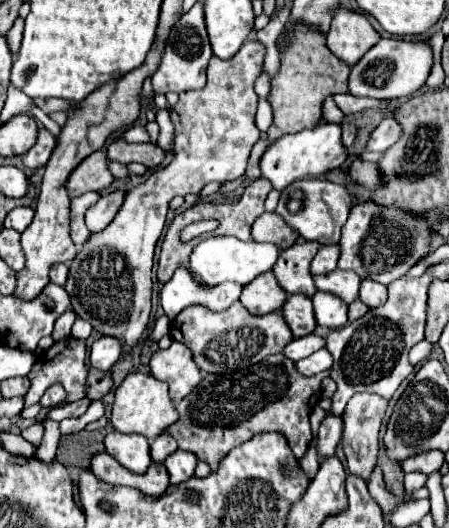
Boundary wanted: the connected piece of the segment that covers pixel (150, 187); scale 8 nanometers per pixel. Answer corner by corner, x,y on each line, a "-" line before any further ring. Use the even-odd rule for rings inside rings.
248,40
242,50
232,56
230,60
222,60
212,56
208,64
208,84
202,90
180,92
180,100
170,112
174,122
174,148
172,148
172,162
152,172
152,176
132,188
126,194
122,210
116,218
98,234
92,234
88,242
78,250
76,258
70,264
70,274
66,282
66,292
72,298
72,310
88,320
92,328
104,336
114,336
122,342
122,358
132,352
132,348
140,342
148,320
150,320
150,294
152,294
152,258
156,240
162,234
166,222
168,202
174,196
198,194
210,182
226,182
236,180
246,170
246,160
250,156
252,146
260,138
260,130
256,128
256,108
258,96
254,92
254,82
262,74
262,60
266,56
266,46
258,40

